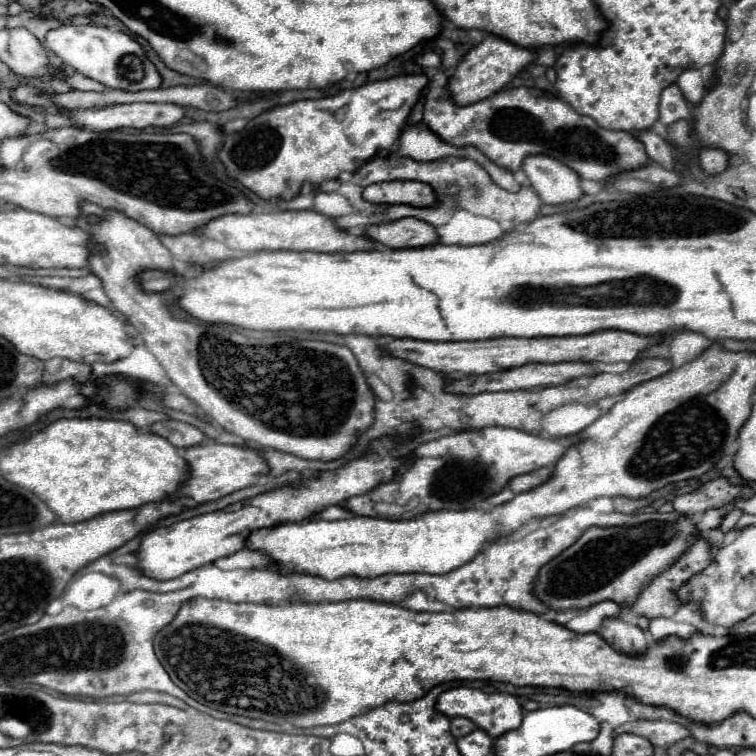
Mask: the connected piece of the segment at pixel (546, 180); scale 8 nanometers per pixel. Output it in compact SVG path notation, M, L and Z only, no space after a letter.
M528 156L522 164L522 170L526 172L534 192L548 206L576 202L578 198L584 196L582 186L578 186L580 184L578 174L574 174L574 170L570 170L556 158Z

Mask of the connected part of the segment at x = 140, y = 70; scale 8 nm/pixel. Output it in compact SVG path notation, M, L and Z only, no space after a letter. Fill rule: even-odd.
M62 24L46 34L44 46L52 54L56 54L66 66L72 66L76 72L102 82L108 88L138 92L162 86L162 76L158 74L156 66L150 62L142 46L124 32L110 32L108 28L94 24Z

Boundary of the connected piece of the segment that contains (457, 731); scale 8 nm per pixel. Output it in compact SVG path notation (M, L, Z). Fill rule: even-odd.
M458 716L458 718L452 718L450 722L452 722L450 730L452 730L454 738L462 738L462 736L470 734L470 732L476 728L476 724L474 724L474 722L470 722L468 718L460 718L460 716Z

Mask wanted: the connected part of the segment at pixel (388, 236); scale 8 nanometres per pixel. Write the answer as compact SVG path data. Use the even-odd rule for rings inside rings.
M402 218L386 224L366 226L364 236L388 248L418 248L436 242L434 228L416 218Z

